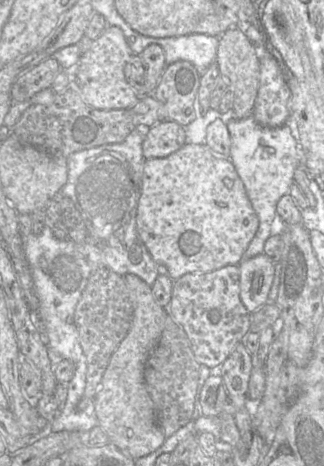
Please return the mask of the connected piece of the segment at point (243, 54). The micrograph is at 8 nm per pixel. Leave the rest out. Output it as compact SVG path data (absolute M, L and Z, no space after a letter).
M237 27L229 28L219 36L216 62L218 63L220 75L226 79L228 88L234 94L232 116L223 117L244 119L252 115L259 88L260 64L255 47Z

